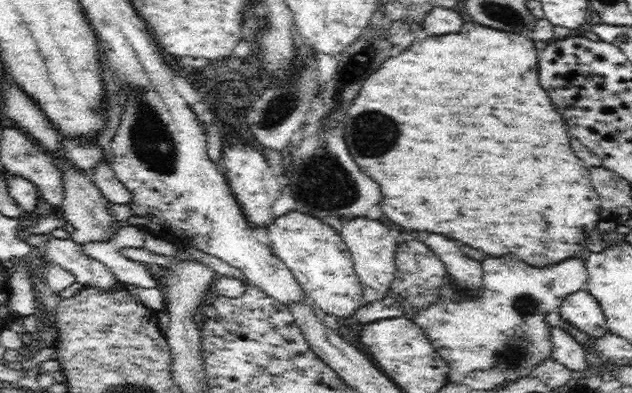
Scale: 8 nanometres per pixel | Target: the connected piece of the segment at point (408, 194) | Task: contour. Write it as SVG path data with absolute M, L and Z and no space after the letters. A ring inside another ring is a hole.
M466 23L460 33L446 33L438 37L428 37L422 43L412 43L410 49L384 61L384 65L366 79L364 89L360 91L358 99L344 119L344 139L360 169L374 181L378 181L382 189L380 205L388 219L414 231L448 235L450 239L464 241L466 245L482 249L484 253L494 257L512 253L518 255L522 261L540 268L564 261L586 249L586 240L601 221L601 199L588 179L589 169L584 167L584 163L570 147L566 123L538 83L539 52L536 53L536 49L532 39L526 39L524 35L500 35L500 31L496 29L474 29L474 23Z

